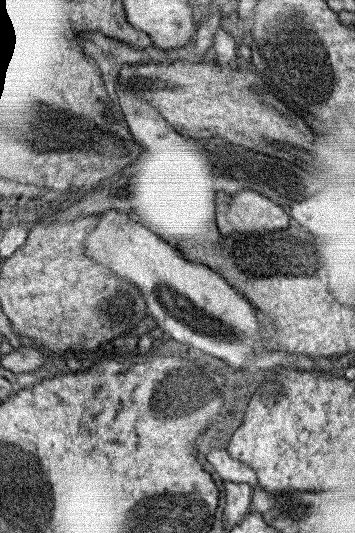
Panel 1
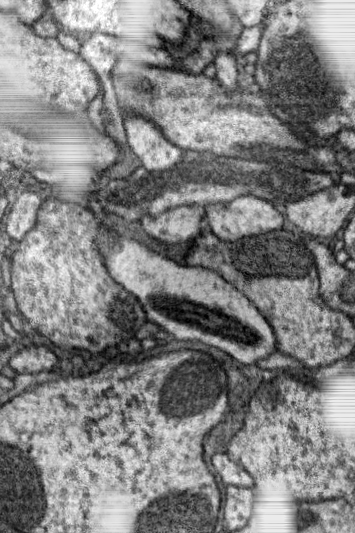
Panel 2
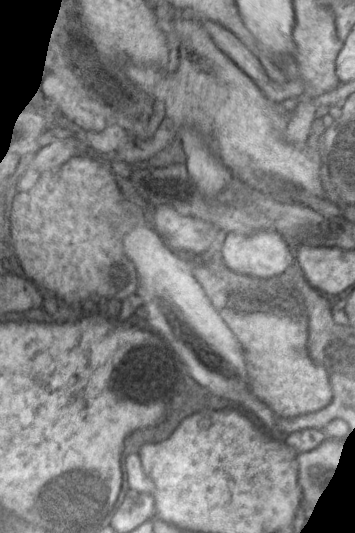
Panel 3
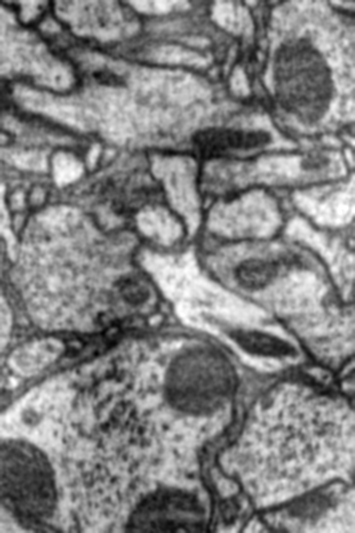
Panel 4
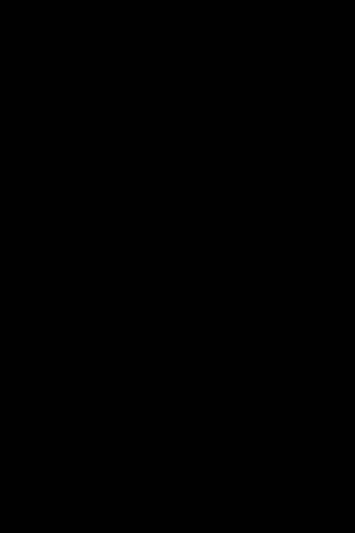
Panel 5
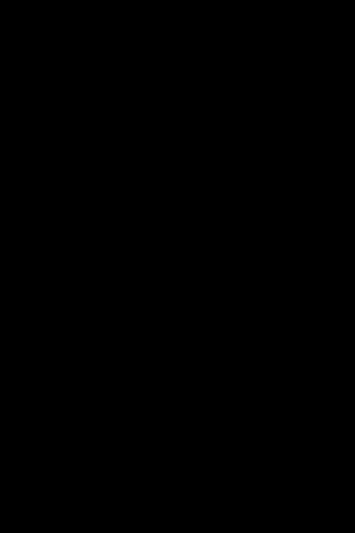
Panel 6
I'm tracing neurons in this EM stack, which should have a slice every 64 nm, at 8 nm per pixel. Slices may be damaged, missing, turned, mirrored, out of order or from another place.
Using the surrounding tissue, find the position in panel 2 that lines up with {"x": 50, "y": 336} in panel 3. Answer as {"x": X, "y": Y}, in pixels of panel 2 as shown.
{"x": 82, "y": 383}

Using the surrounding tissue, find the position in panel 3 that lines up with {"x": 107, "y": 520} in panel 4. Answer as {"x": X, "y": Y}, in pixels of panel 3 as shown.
{"x": 25, "y": 473}

